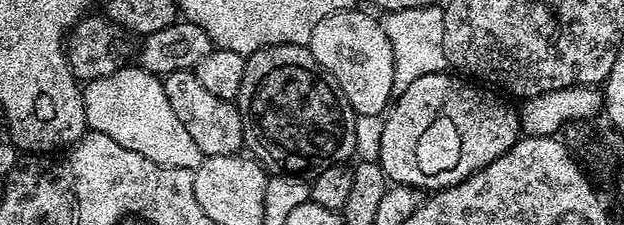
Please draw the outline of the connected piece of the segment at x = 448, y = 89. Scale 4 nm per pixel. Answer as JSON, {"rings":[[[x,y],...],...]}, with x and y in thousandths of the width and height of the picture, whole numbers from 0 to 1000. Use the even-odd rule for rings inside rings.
{"rings":[[[718,316],[679,333],[643,400],[614,533],[607,653],[606,711],[623,809],[675,849],[718,840],[809,684],[837,600],[832,498],[824,467],[814,467],[806,427],[785,413],[790,409],[777,382]]]}

